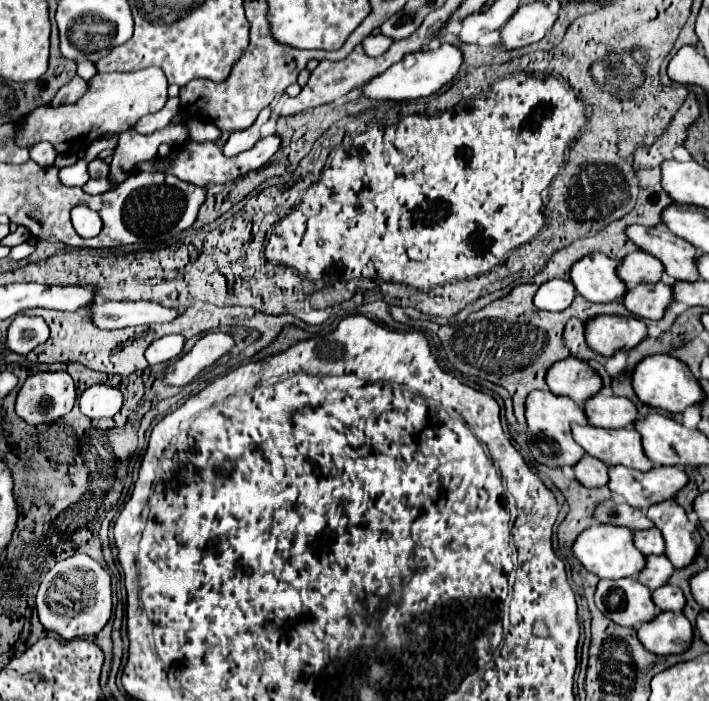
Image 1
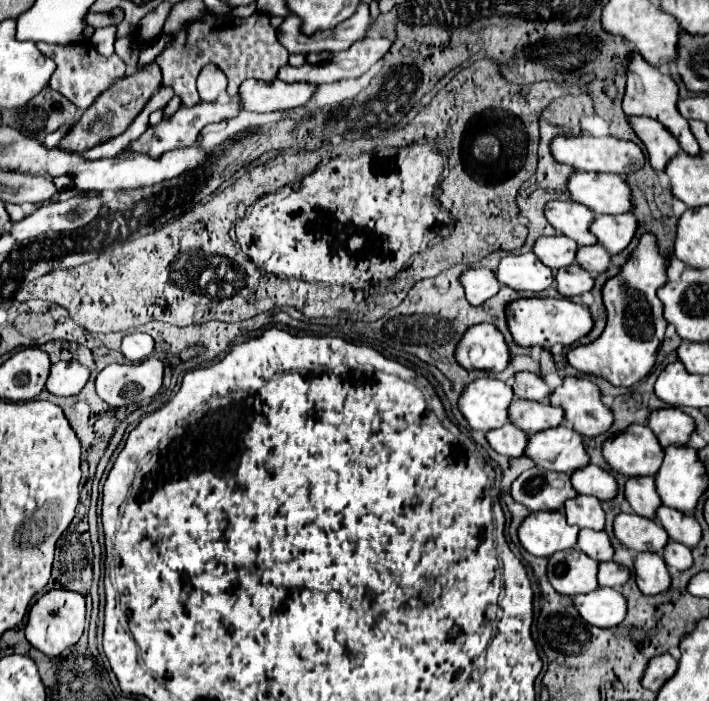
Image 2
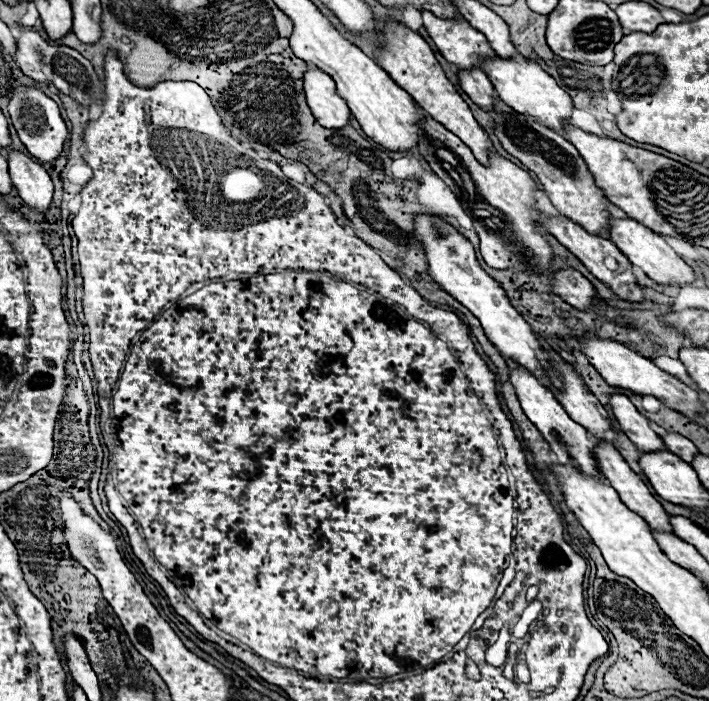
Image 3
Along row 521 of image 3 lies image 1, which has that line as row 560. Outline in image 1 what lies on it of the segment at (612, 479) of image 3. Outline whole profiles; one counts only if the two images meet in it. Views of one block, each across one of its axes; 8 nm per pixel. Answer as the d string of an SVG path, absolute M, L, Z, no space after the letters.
M646 556L646 568L640 572L640 576L636 576L636 580L650 590L656 590L666 584L666 580L672 576L672 570L674 566L666 556Z

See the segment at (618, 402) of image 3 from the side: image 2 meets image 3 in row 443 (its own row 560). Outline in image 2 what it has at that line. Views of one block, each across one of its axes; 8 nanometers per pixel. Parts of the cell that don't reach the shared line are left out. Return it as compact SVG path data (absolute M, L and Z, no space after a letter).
M638 552L634 558L634 578L644 594L658 594L670 586L670 574L660 554Z

